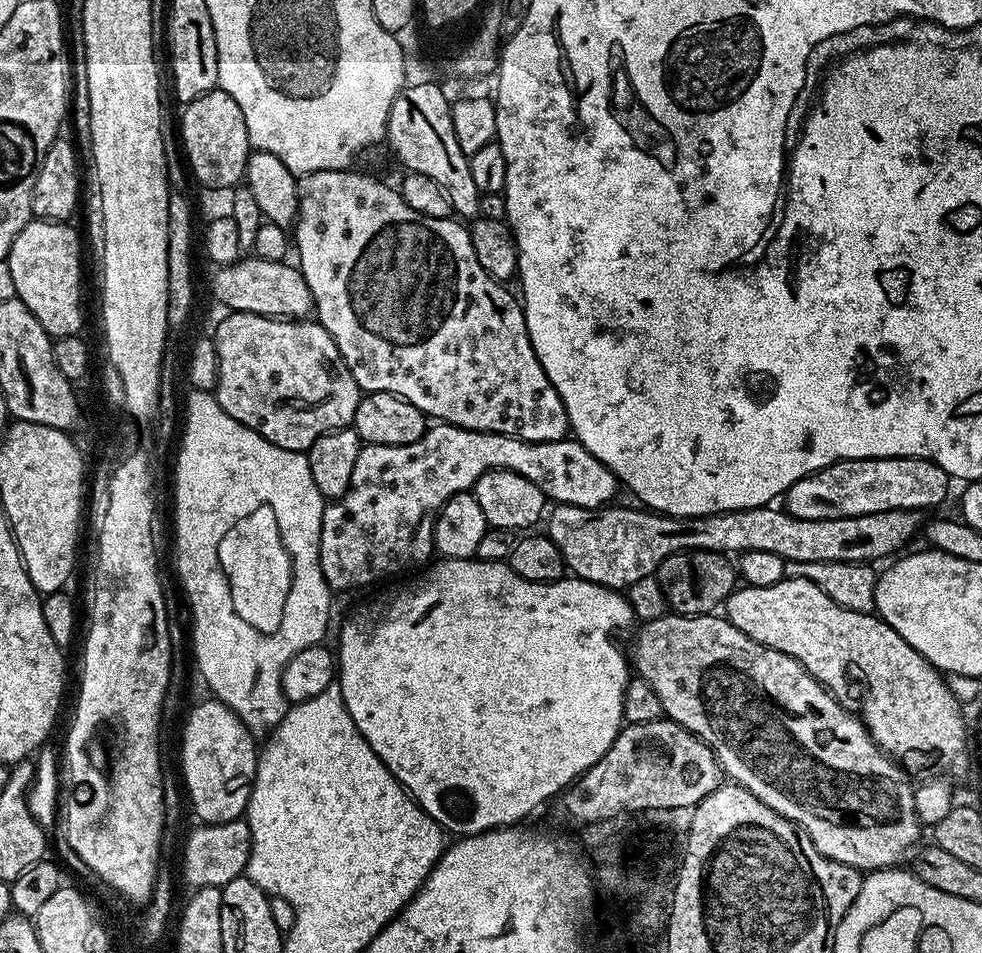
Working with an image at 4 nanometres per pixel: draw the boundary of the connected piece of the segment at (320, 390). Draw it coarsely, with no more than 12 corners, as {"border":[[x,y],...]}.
{"border":[[229,311],[216,400],[282,450],[362,395],[319,322]]}

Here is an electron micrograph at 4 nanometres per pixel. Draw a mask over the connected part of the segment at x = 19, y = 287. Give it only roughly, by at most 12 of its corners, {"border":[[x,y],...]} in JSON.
{"border":[[33,218],[6,267],[49,336],[75,336],[80,236]]}

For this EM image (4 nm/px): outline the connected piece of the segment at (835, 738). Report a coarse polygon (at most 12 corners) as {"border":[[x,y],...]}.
{"border":[[723,615],[635,675],[721,773],[861,870],[921,843],[909,773]]}

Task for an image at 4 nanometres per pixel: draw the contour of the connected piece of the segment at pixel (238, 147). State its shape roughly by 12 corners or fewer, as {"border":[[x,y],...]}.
{"border":[[213,90],[183,105],[180,136],[197,182],[244,180],[246,118]]}

